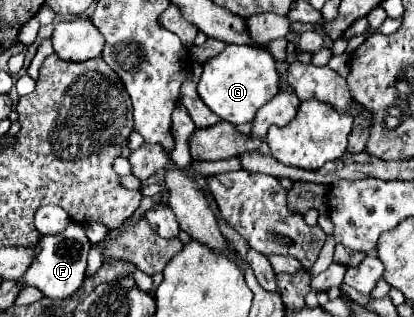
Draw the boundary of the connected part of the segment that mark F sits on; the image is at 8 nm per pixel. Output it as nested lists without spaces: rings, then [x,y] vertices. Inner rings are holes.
[[[71,222],[63,232],[53,234],[53,236],[41,236],[39,242],[39,252],[33,256],[31,266],[27,268],[27,272],[17,280],[23,286],[33,286],[39,292],[43,292],[43,296],[47,298],[69,298],[71,294],[75,294],[83,280],[85,280],[85,268],[87,268],[87,254],[89,254],[91,242],[85,236],[85,230],[81,224]]]

